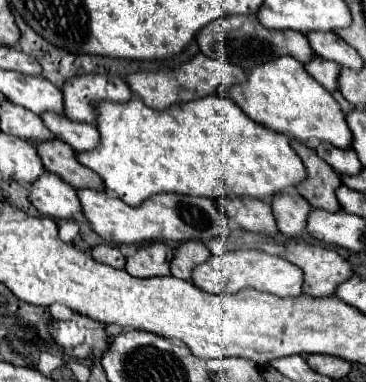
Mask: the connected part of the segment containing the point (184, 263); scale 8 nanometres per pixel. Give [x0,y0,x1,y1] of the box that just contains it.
[172,242,210,280]

